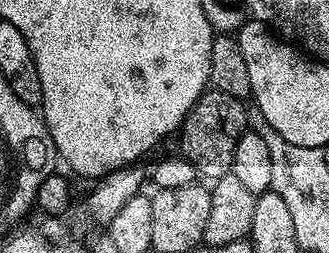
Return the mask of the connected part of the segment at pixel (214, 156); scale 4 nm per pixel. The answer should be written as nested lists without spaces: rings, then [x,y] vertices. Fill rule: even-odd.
[[[209,88],[191,108],[181,124],[180,157],[196,166],[198,175],[205,180],[216,180],[227,176],[233,169],[235,144],[247,133],[251,126],[250,111],[245,111],[246,103],[240,98],[232,98],[223,92]]]

